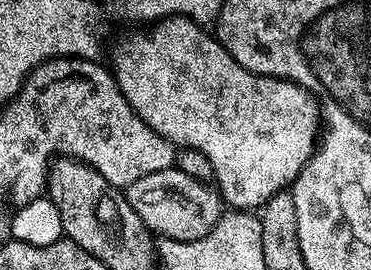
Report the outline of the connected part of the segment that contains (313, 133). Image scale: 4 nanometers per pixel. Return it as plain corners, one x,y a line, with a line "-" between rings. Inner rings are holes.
166,16
163,20
155,21
151,28
152,32
132,32
125,40
118,41
116,49
112,52
112,64
110,63
110,71
116,77
116,84
122,90
126,102
130,102
130,106
138,114
138,118
142,118
142,122
146,122
146,126
150,126
150,130
168,137
174,146
202,150
202,154
206,154
207,161
214,169
214,184
219,191
220,199
229,209
256,210
276,192
285,191
302,170
305,162
312,156
318,143
322,117
316,98
294,82
279,80
273,76
255,76
250,70
238,66
238,62
234,62
232,55
220,45
220,41
216,39
215,35
209,29
207,32
204,29
207,27
191,20
189,16

